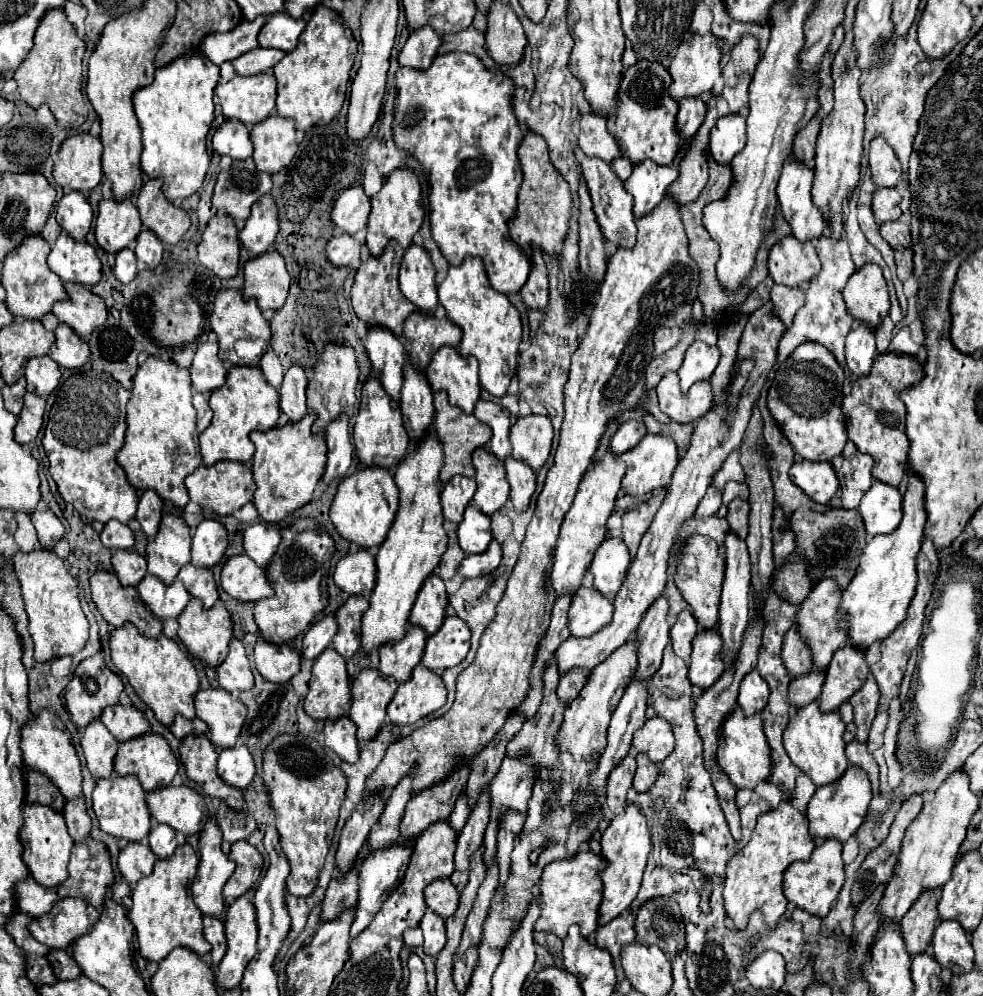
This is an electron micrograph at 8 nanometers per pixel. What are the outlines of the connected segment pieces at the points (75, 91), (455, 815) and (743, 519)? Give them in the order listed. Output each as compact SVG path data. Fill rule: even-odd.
M52 8L44 14L40 20L40 26L34 36L34 48L26 56L26 60L20 64L20 68L14 72L14 80L18 82L20 98L30 104L32 108L38 108L40 104L48 104L60 126L64 128L78 128L86 120L86 102L82 96L82 58L86 52L84 40L76 34L74 26L68 22L62 8Z
M464 794L456 800L456 808L454 808L454 812L450 814L450 826L454 828L454 832L460 836L460 832L462 832L462 828L464 828L464 824L466 824L466 820L468 820L468 804L466 804L466 800L464 800Z
M734 498L728 504L728 514L726 514L726 522L730 526L730 532L734 532L740 540L746 538L748 534L748 502L742 498Z

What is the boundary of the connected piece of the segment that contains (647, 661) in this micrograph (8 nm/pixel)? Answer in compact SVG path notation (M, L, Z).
M660 596L656 600L656 604L652 604L652 608L648 608L644 620L640 622L640 632L638 632L640 648L638 648L638 672L636 672L638 678L650 678L660 668L662 652L664 652L666 644L670 642L670 624L666 622L666 618L668 618L668 600L664 600L664 598L666 596Z

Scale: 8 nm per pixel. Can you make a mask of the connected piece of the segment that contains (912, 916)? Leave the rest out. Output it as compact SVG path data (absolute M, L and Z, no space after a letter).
M924 890L920 898L912 904L906 916L900 920L902 938L906 942L906 950L916 956L924 952L932 940L936 920L938 920L938 896L936 890Z

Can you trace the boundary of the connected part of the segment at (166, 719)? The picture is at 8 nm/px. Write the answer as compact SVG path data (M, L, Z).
M124 624L122 628L112 632L110 650L112 662L118 668L118 672L122 672L128 678L134 692L156 714L158 722L168 726L174 722L176 714L182 714L188 720L196 716L192 700L200 688L200 678L188 654L174 640L166 638L164 634L158 640L148 640L138 634L136 626Z

